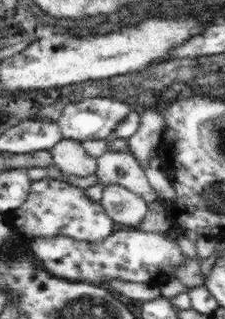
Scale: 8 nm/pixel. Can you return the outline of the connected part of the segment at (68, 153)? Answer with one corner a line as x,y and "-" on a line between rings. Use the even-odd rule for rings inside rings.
62,139
50,149
53,164
63,175
87,177
97,171
96,158
89,155
82,142

